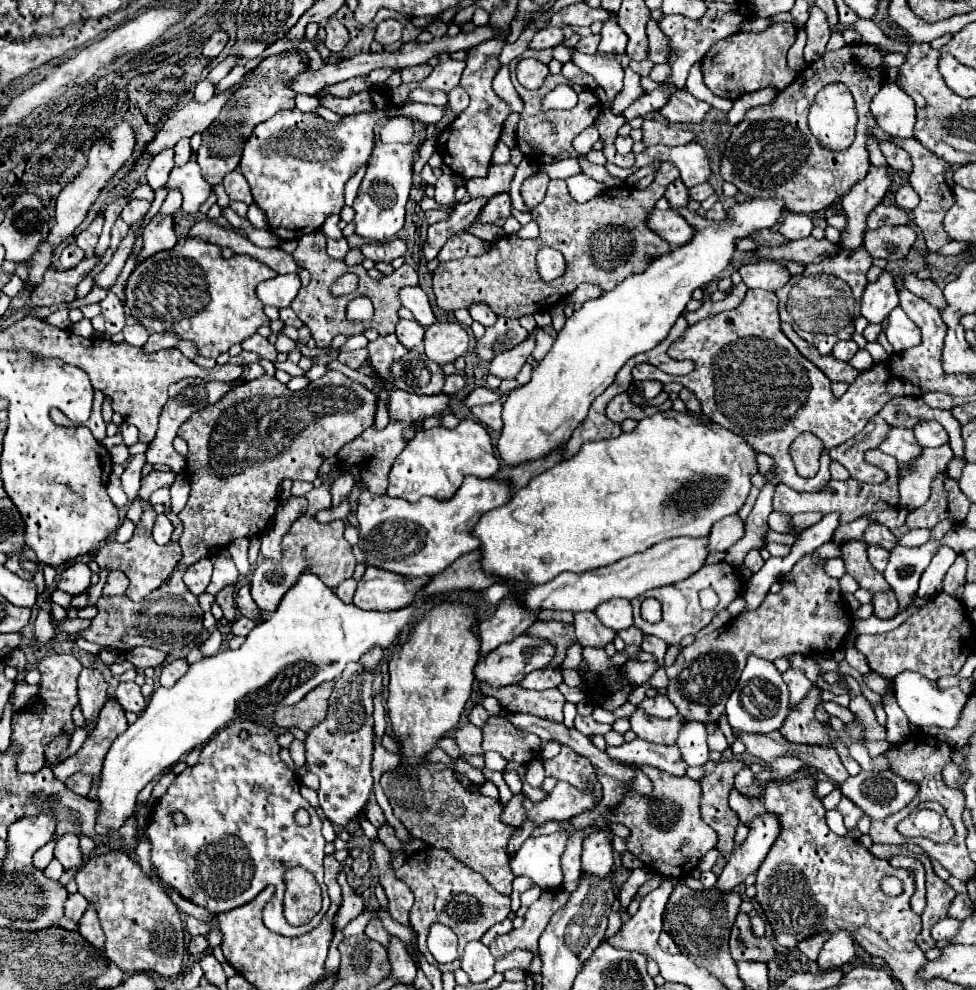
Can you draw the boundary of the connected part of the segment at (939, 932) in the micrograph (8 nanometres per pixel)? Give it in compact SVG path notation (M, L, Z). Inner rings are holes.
M942 918L940 922L934 924L934 928L932 928L932 938L934 938L936 942L946 940L946 938L950 938L950 934L952 934L954 930L958 930L958 920Z

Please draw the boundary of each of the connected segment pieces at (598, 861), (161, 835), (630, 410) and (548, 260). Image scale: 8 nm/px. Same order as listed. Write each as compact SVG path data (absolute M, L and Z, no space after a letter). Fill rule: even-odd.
M598 830L596 834L590 834L584 840L582 850L582 870L596 876L608 876L614 864L612 856L612 838L614 834L610 830Z
M246 720L246 722L232 722L230 726L226 726L224 730L220 730L220 732L218 732L218 734L216 734L216 736L202 748L202 752L200 752L200 760L198 760L192 768L186 768L182 774L178 774L176 780L172 782L172 786L166 790L164 798L160 798L156 806L152 806L152 812L150 812L150 816L148 816L148 824L146 824L146 836L150 838L150 844L152 844L152 850L150 850L150 862L152 862L152 866L154 866L156 876L158 876L164 884L172 886L182 898L186 898L186 900L190 900L190 902L194 902L194 904L198 904L198 906L204 906L204 908L206 908L208 912L212 912L212 914L222 914L222 912L234 910L234 908L238 908L238 906L244 906L246 902L250 902L252 898L256 898L258 892L264 890L268 884L274 884L274 886L276 886L276 892L274 892L274 896L270 898L270 902L266 904L264 924L266 924L272 932L278 932L278 934L282 934L282 936L300 936L300 934L310 932L314 926L318 926L320 920L324 918L328 906L330 906L330 898L328 898L328 894L326 894L326 886L324 886L323 859L326 840L324 840L324 836L322 836L322 832L320 832L320 830L322 830L322 820L318 818L316 810L314 810L314 808L302 798L302 794L300 794L300 780L298 780L296 772L290 770L290 768L280 760L278 752L280 752L280 746L278 746L278 742L276 742L276 734L274 734L272 730L268 730L268 728L260 726L260 724L254 724L254 722L250 722L250 720ZM242 730L248 732L248 738L246 738L246 740L242 740L242 738L238 736L238 732L242 732ZM300 808L304 808L304 810L310 812L310 824L308 824L308 826L298 826L298 824L294 822L294 812L300 810ZM172 812L182 812L182 814L186 816L186 824L182 824L182 826L174 824L174 820L172 820ZM294 866L302 866L302 868L310 870L310 872L316 876L316 882L318 882L320 888L322 888L322 910L310 920L310 924L304 924L304 926L298 926L298 928L290 926L290 924L286 922L284 914L282 914L282 898L284 898L284 880L282 880L282 876L284 876L284 872L286 872L288 868L294 868Z
M624 392L624 394L614 396L614 398L608 402L608 406L606 406L606 416L608 416L612 422L616 422L616 424L624 422L626 418L640 421L643 418L656 414L658 411L663 412L669 410L672 408L672 405L673 401L669 399L658 407L641 408L634 406L634 404L630 402L630 396Z
M542 248L536 262L538 262L538 272L540 272L542 280L546 280L546 282L562 276L566 270L566 260L558 250Z

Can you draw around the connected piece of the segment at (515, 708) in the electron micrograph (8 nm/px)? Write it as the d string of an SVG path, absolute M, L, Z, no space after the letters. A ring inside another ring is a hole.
M480 684L480 690L486 696L494 696L500 702L500 706L508 712L528 712L546 720L562 722L562 706L566 700L556 688L532 692L532 690L518 690L516 684L498 690Z

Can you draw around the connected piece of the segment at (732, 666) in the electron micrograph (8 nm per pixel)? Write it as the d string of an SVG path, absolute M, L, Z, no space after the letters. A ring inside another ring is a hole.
M826 542L818 550L802 556L794 568L782 576L782 590L778 594L768 594L756 610L744 612L722 628L696 638L694 644L678 654L674 664L666 666L670 680L666 696L682 718L704 722L718 720L720 704L726 704L750 654L774 662L776 658L796 652L814 656L840 648L852 628L852 620L844 608L838 580L830 578L822 568L822 562L838 556L840 544L836 542Z

